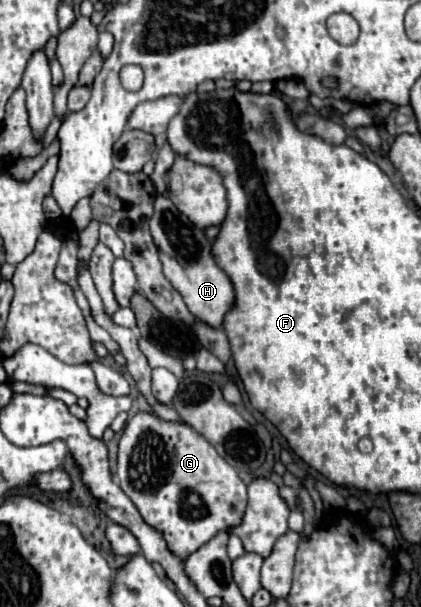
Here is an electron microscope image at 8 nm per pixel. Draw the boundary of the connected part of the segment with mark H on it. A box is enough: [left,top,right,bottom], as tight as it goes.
[150,194,232,328]

